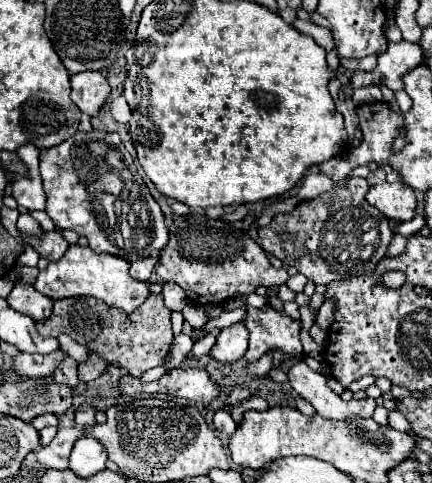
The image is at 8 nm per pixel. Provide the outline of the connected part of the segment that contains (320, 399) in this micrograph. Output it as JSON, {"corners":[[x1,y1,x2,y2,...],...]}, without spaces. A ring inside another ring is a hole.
{"corners":[[303,360,289,368,289,382,301,398,313,404,319,416,325,416,331,420,369,418,377,406,373,398,349,400,349,402,341,400,341,396,327,386,327,378,311,370]]}

